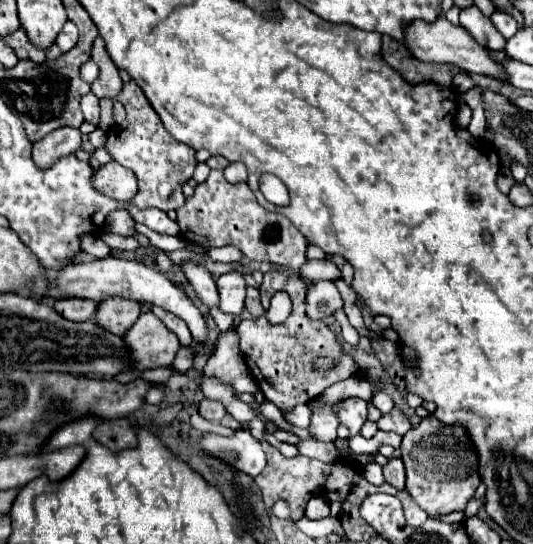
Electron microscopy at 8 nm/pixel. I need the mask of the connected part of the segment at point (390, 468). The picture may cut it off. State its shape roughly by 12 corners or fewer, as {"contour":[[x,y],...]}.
{"contour":[[399,456],[383,466],[385,480],[405,488],[405,468]]}

